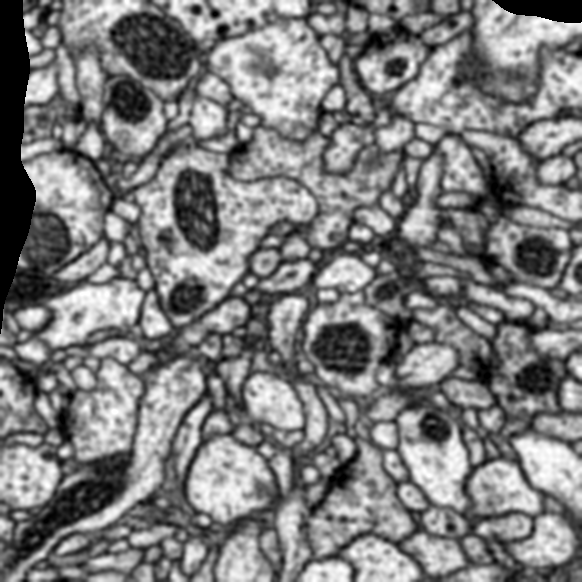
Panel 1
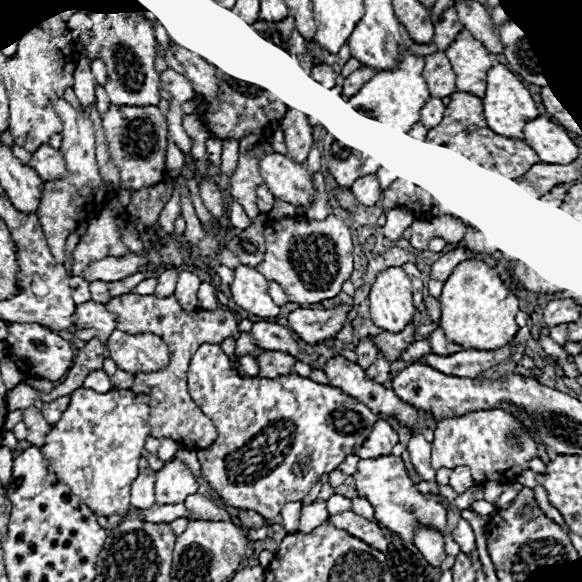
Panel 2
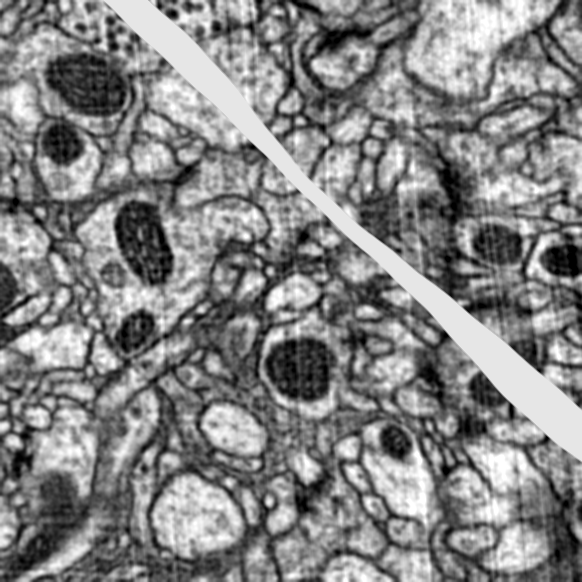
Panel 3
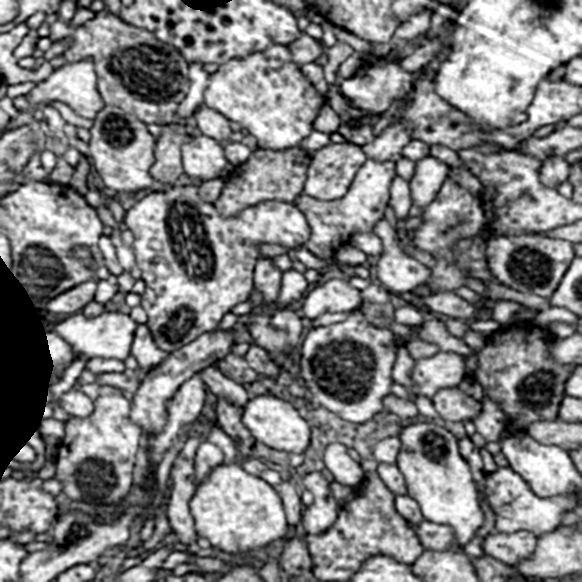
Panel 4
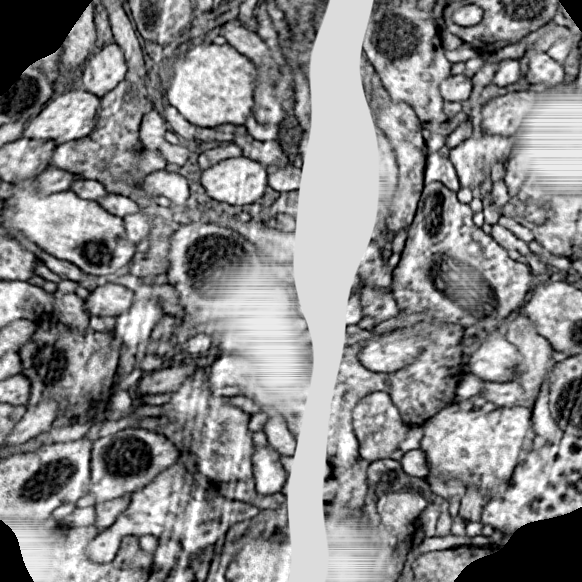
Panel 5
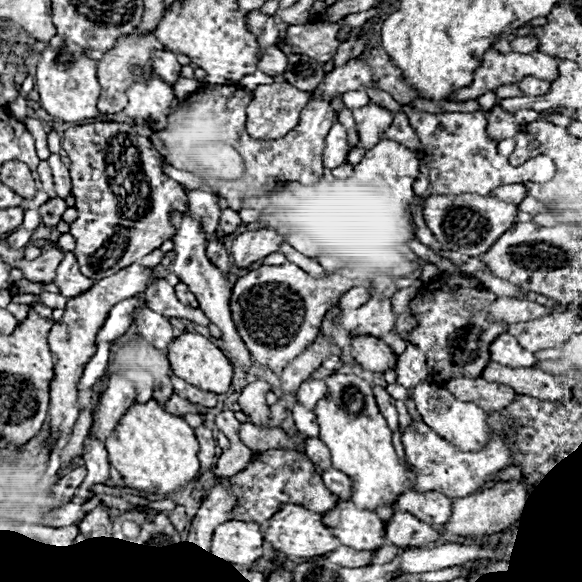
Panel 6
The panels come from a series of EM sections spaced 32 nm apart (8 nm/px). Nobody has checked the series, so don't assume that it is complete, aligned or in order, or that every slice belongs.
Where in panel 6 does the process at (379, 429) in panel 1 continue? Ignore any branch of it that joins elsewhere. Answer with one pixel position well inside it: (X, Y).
(308, 394)

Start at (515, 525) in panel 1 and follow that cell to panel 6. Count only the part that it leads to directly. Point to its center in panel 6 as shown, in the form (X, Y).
(432, 508)

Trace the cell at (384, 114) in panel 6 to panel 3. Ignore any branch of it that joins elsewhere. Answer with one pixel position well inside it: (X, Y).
(391, 167)

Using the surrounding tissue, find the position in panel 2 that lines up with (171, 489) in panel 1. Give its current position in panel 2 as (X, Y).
(511, 359)

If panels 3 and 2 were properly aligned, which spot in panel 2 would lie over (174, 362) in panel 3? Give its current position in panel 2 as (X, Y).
(360, 372)

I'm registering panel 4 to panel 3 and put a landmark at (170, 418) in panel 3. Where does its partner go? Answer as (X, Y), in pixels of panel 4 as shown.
(213, 409)

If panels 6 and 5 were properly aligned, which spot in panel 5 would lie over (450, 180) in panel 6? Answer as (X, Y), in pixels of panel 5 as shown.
(170, 484)

